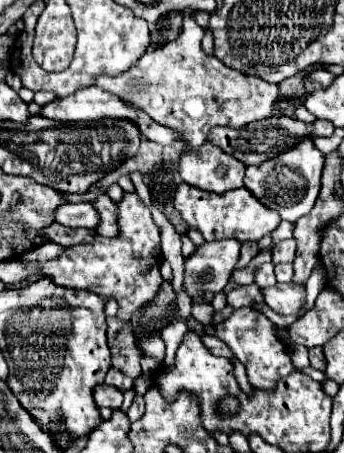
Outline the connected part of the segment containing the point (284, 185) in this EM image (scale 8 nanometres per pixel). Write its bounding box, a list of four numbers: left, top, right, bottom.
[244,137,324,223]

